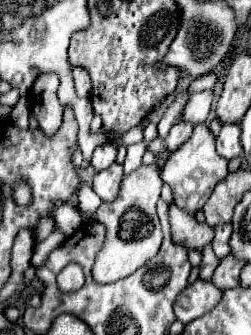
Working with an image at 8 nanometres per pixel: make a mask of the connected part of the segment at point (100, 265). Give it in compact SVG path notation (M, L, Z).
M140 165L134 173L124 177L116 201L102 203L102 207L98 209L98 221L106 227L106 239L92 267L92 277L96 283L106 285L124 279L146 265L146 261L150 261L158 253L162 243L162 231L156 217L160 189L160 169L156 165Z

